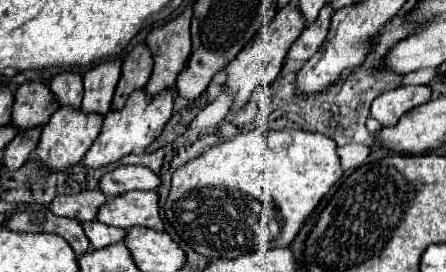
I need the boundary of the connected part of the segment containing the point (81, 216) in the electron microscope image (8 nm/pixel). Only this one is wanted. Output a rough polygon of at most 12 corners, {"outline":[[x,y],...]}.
{"outline":[[102,191],[60,195],[48,207],[58,217],[94,221]]}

